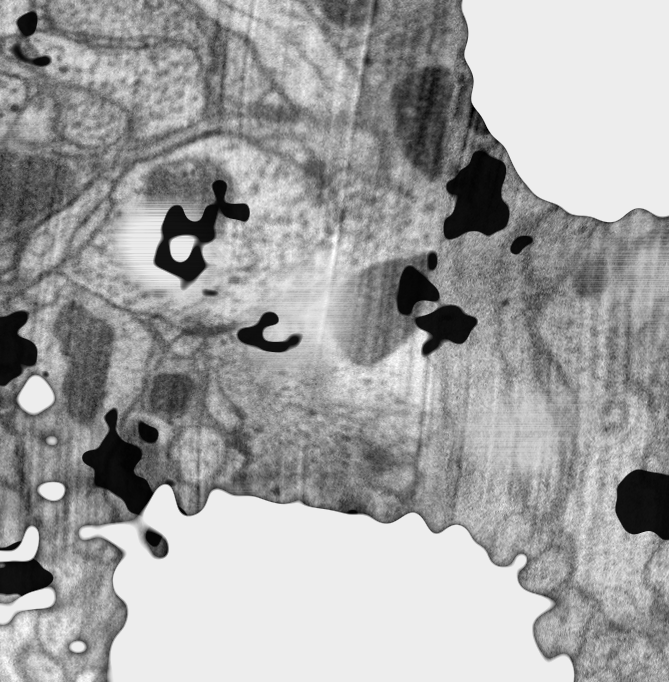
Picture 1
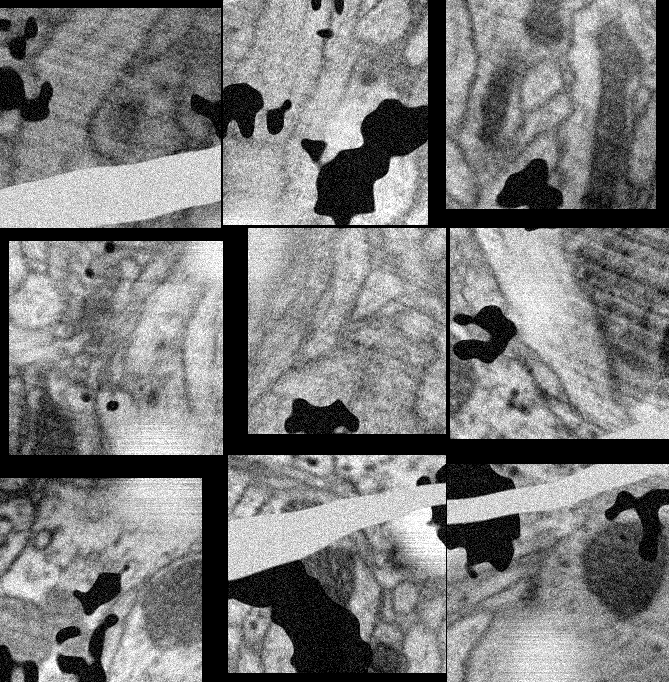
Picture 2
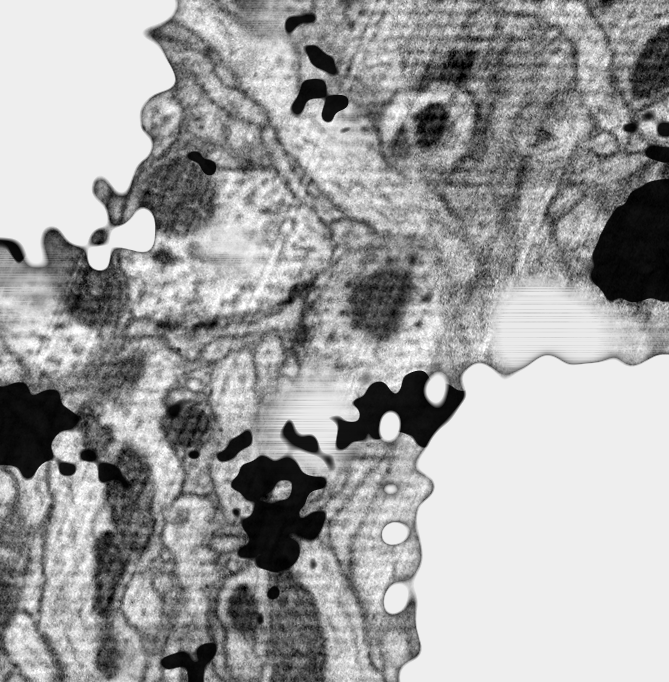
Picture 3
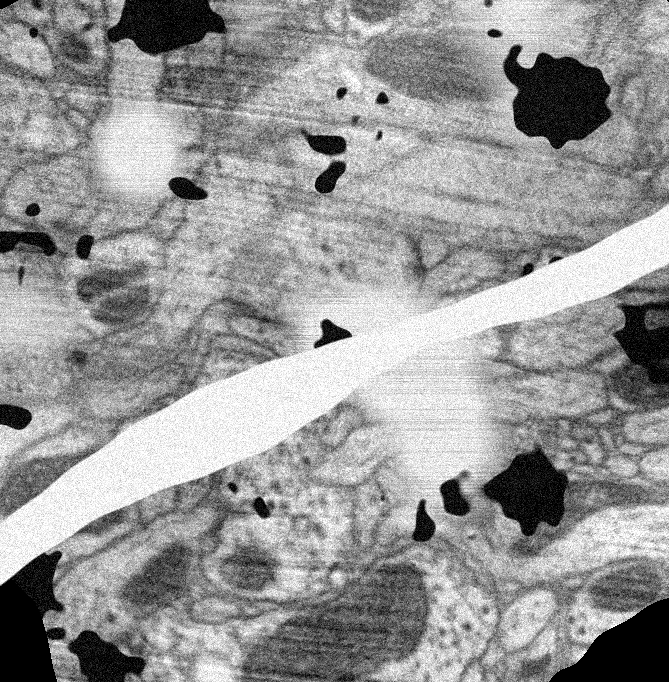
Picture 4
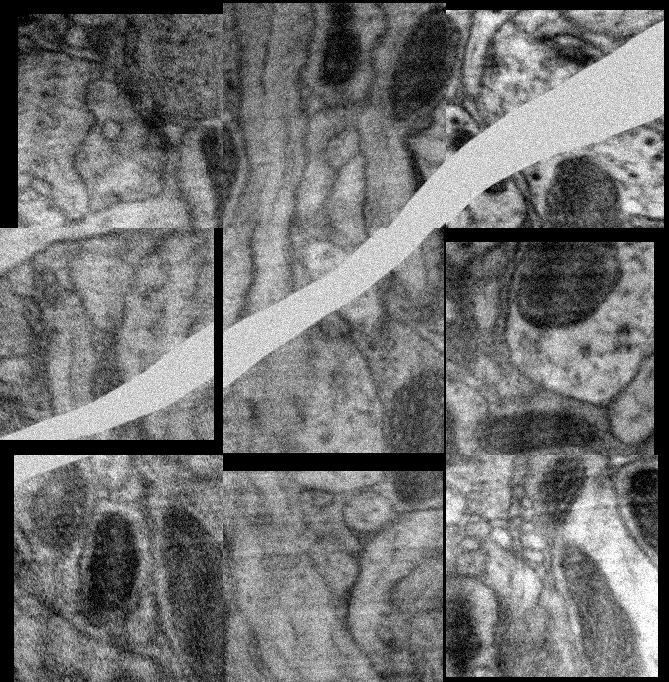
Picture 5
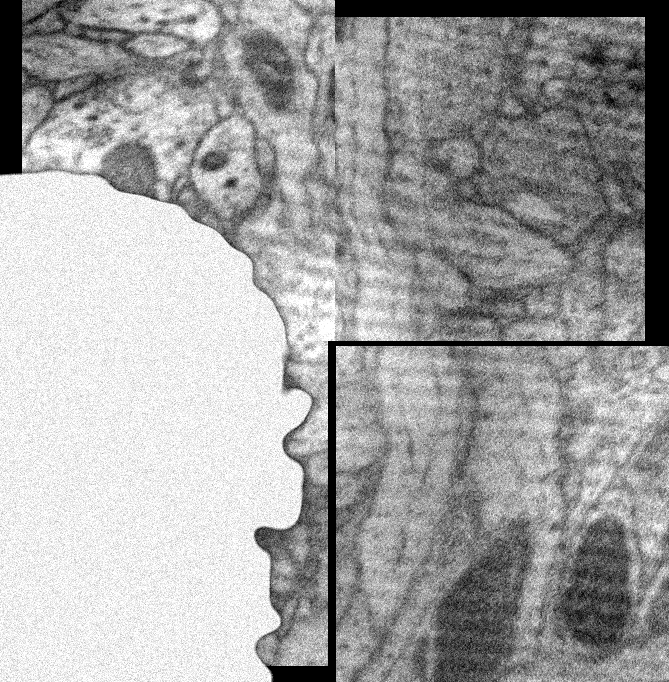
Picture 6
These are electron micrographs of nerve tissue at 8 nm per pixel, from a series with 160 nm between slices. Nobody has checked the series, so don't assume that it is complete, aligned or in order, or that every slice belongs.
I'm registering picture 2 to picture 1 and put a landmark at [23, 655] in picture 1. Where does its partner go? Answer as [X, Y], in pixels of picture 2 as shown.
[451, 174]

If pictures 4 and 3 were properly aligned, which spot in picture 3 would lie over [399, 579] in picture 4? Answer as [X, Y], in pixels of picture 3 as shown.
[114, 321]

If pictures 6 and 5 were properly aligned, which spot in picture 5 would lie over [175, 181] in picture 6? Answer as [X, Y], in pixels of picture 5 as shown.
[531, 203]

